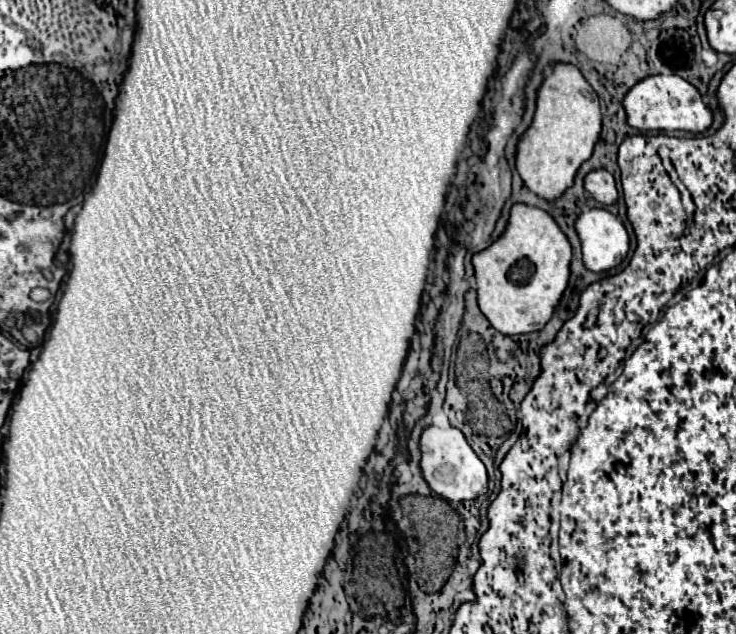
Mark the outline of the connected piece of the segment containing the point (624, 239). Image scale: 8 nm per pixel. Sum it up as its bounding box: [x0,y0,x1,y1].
[577,209,629,273]

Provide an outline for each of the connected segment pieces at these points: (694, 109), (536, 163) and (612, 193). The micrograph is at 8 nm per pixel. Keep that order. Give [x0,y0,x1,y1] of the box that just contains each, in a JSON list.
[[625,75,713,133],[517,63,601,201],[585,171,619,205]]

